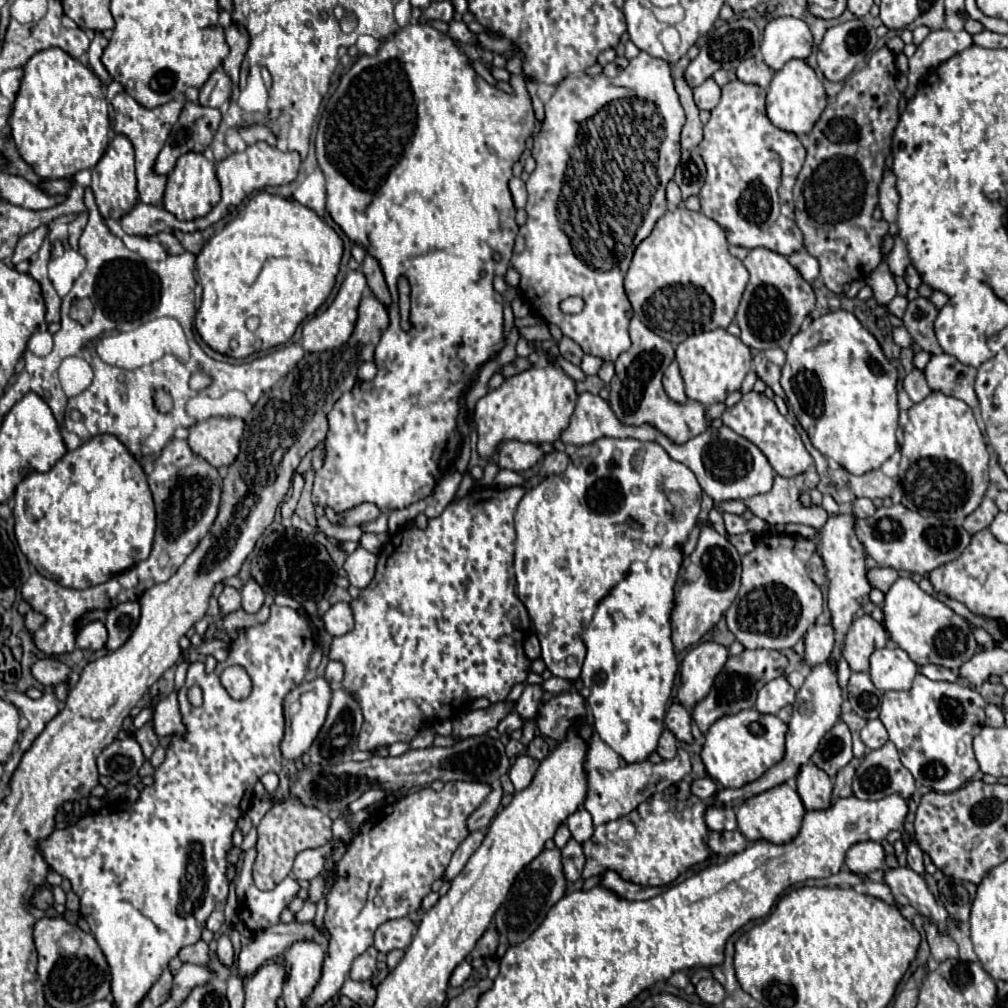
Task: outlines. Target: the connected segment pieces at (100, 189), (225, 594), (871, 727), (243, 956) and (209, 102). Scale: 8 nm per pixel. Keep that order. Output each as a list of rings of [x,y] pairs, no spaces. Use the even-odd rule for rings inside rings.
[[[115,136],[113,138],[107,152],[97,162],[97,166],[91,170],[91,174],[93,174],[91,190],[95,194],[99,212],[105,220],[107,218],[111,218],[111,220],[123,218],[123,214],[127,214],[127,210],[131,210],[131,206],[135,206],[139,202],[137,176],[135,176],[135,154],[133,154],[131,142],[125,136]]]
[[[225,586],[225,590],[219,596],[219,606],[221,606],[221,614],[229,614],[229,612],[239,610],[241,608],[241,594],[239,594],[239,590],[235,590],[231,586]]]
[[[869,720],[861,730],[861,740],[867,748],[881,748],[887,742],[887,730],[881,720]]]
[[[313,922],[309,924],[277,924],[265,930],[259,930],[255,938],[251,938],[245,946],[241,946],[237,954],[237,966],[235,974],[245,980],[257,972],[267,960],[275,958],[277,954],[283,954],[291,948],[295,940],[315,940],[323,948],[327,946],[327,932],[317,930]]]
[[[219,68],[201,86],[201,90],[199,90],[199,104],[219,108],[221,104],[225,104],[231,98],[231,92],[233,92],[231,78],[229,78],[229,74],[223,68]]]

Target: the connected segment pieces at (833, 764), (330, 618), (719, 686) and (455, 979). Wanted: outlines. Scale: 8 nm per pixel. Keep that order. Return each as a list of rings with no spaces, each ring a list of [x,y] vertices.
[[[839,720],[821,740],[819,748],[811,756],[811,762],[827,772],[829,778],[835,778],[835,774],[847,766],[853,758],[851,750],[851,732],[849,726]]]
[[[337,602],[333,604],[325,616],[325,628],[329,630],[331,636],[343,636],[347,632],[353,630],[355,626],[355,620],[353,620],[353,614],[351,614],[351,606],[347,602]]]
[[[755,648],[755,650],[743,650],[739,656],[729,656],[727,664],[723,666],[721,674],[715,680],[713,692],[711,696],[703,698],[693,710],[691,716],[697,722],[697,726],[701,728],[701,732],[707,732],[709,726],[727,714],[737,714],[741,710],[753,708],[755,706],[755,698],[757,692],[761,690],[761,686],[765,686],[767,682],[775,680],[777,676],[783,676],[785,668],[787,668],[789,660],[783,652],[779,650],[767,650],[767,648]]]
[[[461,962],[461,964],[455,968],[453,976],[451,976],[451,986],[462,986],[470,977],[472,971],[473,968],[469,962]]]

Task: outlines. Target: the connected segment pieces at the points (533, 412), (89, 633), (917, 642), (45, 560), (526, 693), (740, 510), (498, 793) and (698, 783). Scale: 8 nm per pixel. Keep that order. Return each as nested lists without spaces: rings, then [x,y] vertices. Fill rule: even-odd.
[[[547,364],[545,368],[531,366],[517,376],[505,378],[499,388],[487,392],[475,406],[475,422],[479,434],[477,450],[481,456],[491,456],[497,452],[501,440],[555,442],[559,440],[561,430],[569,426],[575,404],[575,380],[567,376],[557,364]]]
[[[89,622],[77,632],[77,646],[81,650],[101,650],[107,642],[107,630],[103,622]]]
[[[899,578],[889,588],[889,592],[885,592],[883,614],[883,624],[885,630],[889,630],[891,640],[899,648],[903,648],[909,654],[909,658],[919,666],[937,664],[949,670],[959,670],[959,666],[977,652],[977,642],[969,626],[969,620],[965,616],[955,614],[945,602],[921,590],[919,584],[911,578]]]
[[[99,434],[81,444],[81,448],[67,452],[49,472],[35,472],[23,478],[13,496],[13,516],[15,538],[23,554],[41,574],[67,588],[103,584],[133,564],[147,560],[156,530],[156,512],[147,476],[125,444],[111,434]]]
[[[529,684],[529,686],[525,686],[521,698],[519,698],[517,704],[515,704],[517,712],[519,712],[525,720],[533,718],[533,716],[537,714],[541,696],[543,696],[543,686],[541,686],[541,684]]]
[[[741,500],[722,502],[719,504],[719,507],[723,512],[729,512],[739,516],[742,516],[746,510],[746,505]]]
[[[501,786],[493,788],[491,794],[483,800],[481,808],[477,808],[477,810],[469,816],[469,830],[471,830],[471,832],[473,832],[473,830],[485,830],[485,828],[491,824],[497,808],[499,808],[499,804],[501,804],[501,798],[503,798],[503,788],[501,788]]]
[[[701,778],[701,780],[693,780],[691,784],[691,792],[695,796],[699,796],[703,802],[709,802],[713,800],[713,796],[717,794],[717,784],[711,780],[711,778]]]

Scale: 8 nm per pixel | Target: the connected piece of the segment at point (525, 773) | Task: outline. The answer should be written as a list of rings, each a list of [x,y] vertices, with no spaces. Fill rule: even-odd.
[[[523,754],[523,756],[519,756],[515,760],[515,764],[509,770],[509,778],[511,778],[511,782],[513,782],[513,786],[515,786],[517,792],[523,790],[523,788],[527,788],[531,784],[537,766],[539,766],[539,760],[535,760],[535,758],[527,756],[527,754]]]

